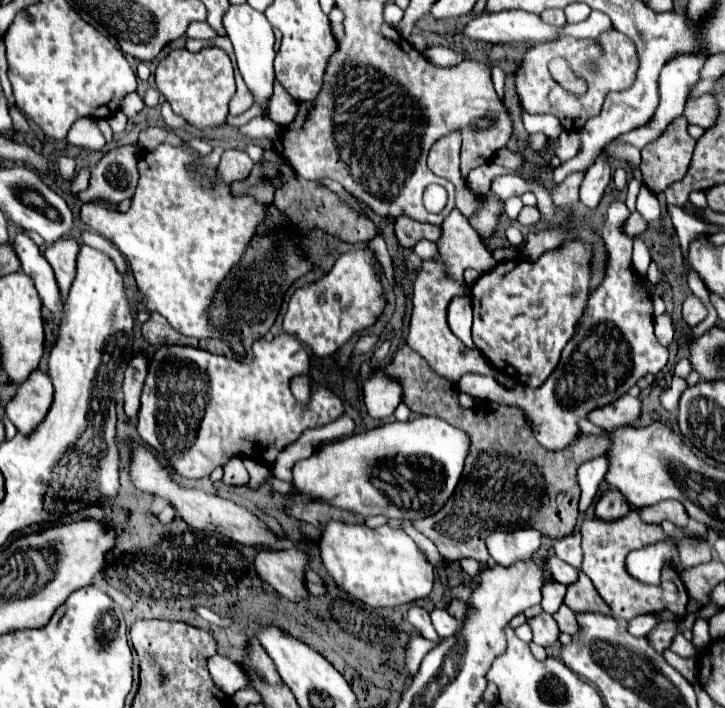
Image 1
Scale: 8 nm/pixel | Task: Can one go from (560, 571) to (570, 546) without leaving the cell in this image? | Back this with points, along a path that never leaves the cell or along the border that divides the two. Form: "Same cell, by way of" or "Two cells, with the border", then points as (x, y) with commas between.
Two cells, with the border (553, 553), (558, 558), (560, 558), (560, 560), (566, 562), (566, 564), (572, 565), (574, 568), (579, 569)

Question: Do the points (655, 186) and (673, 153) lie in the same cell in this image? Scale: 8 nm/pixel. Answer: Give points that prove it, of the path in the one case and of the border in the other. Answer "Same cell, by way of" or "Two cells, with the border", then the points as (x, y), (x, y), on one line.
Same cell, by way of (655, 172)

